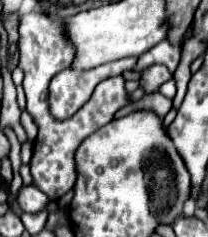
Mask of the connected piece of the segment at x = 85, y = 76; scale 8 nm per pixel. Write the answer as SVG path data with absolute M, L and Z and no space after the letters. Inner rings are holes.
M127 57L127 59L105 63L87 71L71 71L71 69L59 71L59 75L55 75L49 83L51 115L59 121L69 119L71 115L77 113L77 109L81 109L87 103L87 99L91 97L99 81L113 75L121 75L123 71L131 71L135 63L137 59Z

